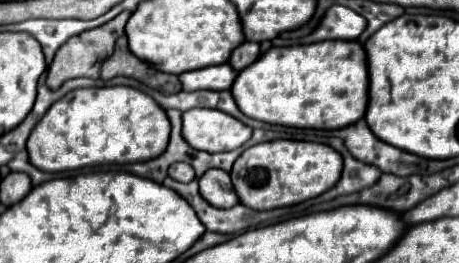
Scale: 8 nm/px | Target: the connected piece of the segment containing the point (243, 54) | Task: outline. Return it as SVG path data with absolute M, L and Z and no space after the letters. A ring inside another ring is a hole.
M245 41L243 45L239 45L239 49L233 51L229 63L235 71L243 71L245 67L249 67L257 57L261 55L261 47L259 43L251 43L251 41Z

